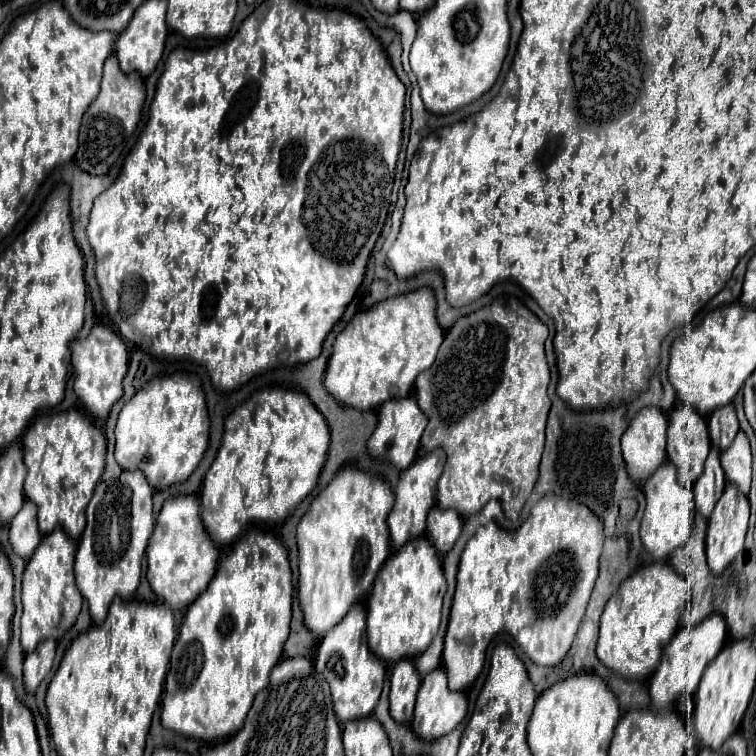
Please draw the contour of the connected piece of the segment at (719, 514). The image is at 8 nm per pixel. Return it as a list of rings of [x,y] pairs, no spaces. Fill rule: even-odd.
[[[729,482],[725,486],[725,490],[723,490],[715,510],[713,510],[713,514],[709,516],[705,548],[707,548],[707,566],[709,566],[711,574],[719,576],[731,564],[731,560],[741,552],[743,540],[745,540],[745,532],[747,532],[747,524],[749,524],[749,500],[747,500],[745,494],[741,494],[737,490],[737,486],[733,486]]]

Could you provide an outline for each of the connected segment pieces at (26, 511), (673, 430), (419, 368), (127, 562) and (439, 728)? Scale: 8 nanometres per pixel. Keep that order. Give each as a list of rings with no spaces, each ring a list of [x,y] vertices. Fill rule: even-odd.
[[[25,500],[23,508],[11,520],[9,538],[11,538],[13,550],[25,560],[29,560],[37,550],[41,542],[41,532],[37,526],[37,506],[33,506],[31,500]]]
[[[689,406],[677,408],[669,414],[667,458],[677,466],[679,482],[685,488],[691,488],[699,478],[709,448],[707,420],[701,414]]]
[[[431,288],[387,298],[355,314],[335,338],[325,388],[345,406],[375,410],[389,398],[403,398],[413,392],[415,378],[435,362],[443,340],[445,330],[439,326],[437,300]]]
[[[141,470],[135,472],[123,472],[119,478],[111,482],[99,482],[95,488],[95,494],[87,506],[87,528],[81,536],[79,548],[77,548],[77,558],[75,558],[75,576],[77,576],[77,586],[83,594],[83,598],[89,602],[89,610],[93,616],[95,624],[101,624],[107,616],[107,610],[111,606],[111,600],[115,596],[121,598],[133,598],[139,576],[141,576],[141,564],[143,564],[143,554],[147,540],[153,532],[153,488],[145,482],[145,476]]]
[[[435,668],[427,676],[423,676],[415,704],[415,718],[411,722],[411,730],[419,738],[433,740],[449,734],[465,718],[465,714],[467,714],[467,698],[463,692],[449,690],[449,676],[443,668]]]

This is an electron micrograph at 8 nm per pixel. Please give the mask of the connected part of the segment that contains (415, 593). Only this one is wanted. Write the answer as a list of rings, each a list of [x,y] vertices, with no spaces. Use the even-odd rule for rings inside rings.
[[[427,536],[413,538],[403,548],[399,548],[395,556],[391,556],[385,562],[385,566],[379,570],[367,600],[367,636],[373,654],[385,662],[397,662],[401,658],[417,658],[421,652],[425,652],[439,630],[445,590],[447,590],[447,582],[443,576],[441,558]]]

